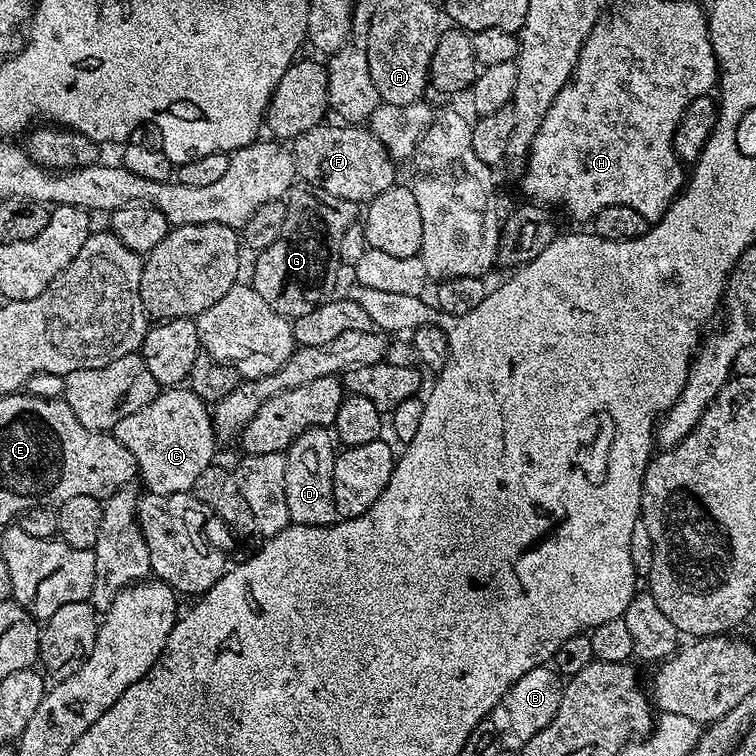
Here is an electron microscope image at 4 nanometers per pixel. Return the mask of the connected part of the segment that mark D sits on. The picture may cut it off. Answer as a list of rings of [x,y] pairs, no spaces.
[[[307,428],[294,438],[286,453],[286,510],[290,510],[291,523],[302,526],[336,523],[334,462],[337,455],[338,444],[328,428]]]

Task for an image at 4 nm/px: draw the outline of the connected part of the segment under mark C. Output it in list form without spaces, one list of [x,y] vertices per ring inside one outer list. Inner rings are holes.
[[[168,386],[157,392],[154,402],[122,418],[114,435],[134,454],[139,479],[144,479],[148,483],[147,491],[154,494],[191,492],[198,474],[214,463],[212,455],[218,447],[209,405],[187,386]]]

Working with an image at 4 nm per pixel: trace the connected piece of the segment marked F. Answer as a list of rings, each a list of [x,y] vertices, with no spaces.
[[[318,123],[291,141],[290,151],[296,174],[303,183],[353,202],[367,202],[378,198],[378,194],[390,190],[397,183],[397,161],[392,159],[386,146],[378,142],[371,130],[364,126],[328,123]]]

